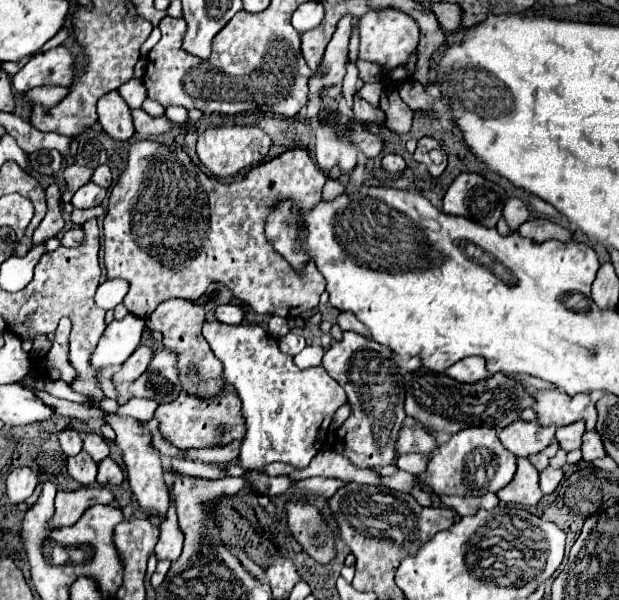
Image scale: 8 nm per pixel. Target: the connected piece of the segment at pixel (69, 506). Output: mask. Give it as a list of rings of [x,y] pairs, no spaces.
[[[87,486],[75,492],[57,492],[55,514],[49,520],[47,528],[65,528],[73,526],[89,506],[111,504],[113,494],[103,486]]]

